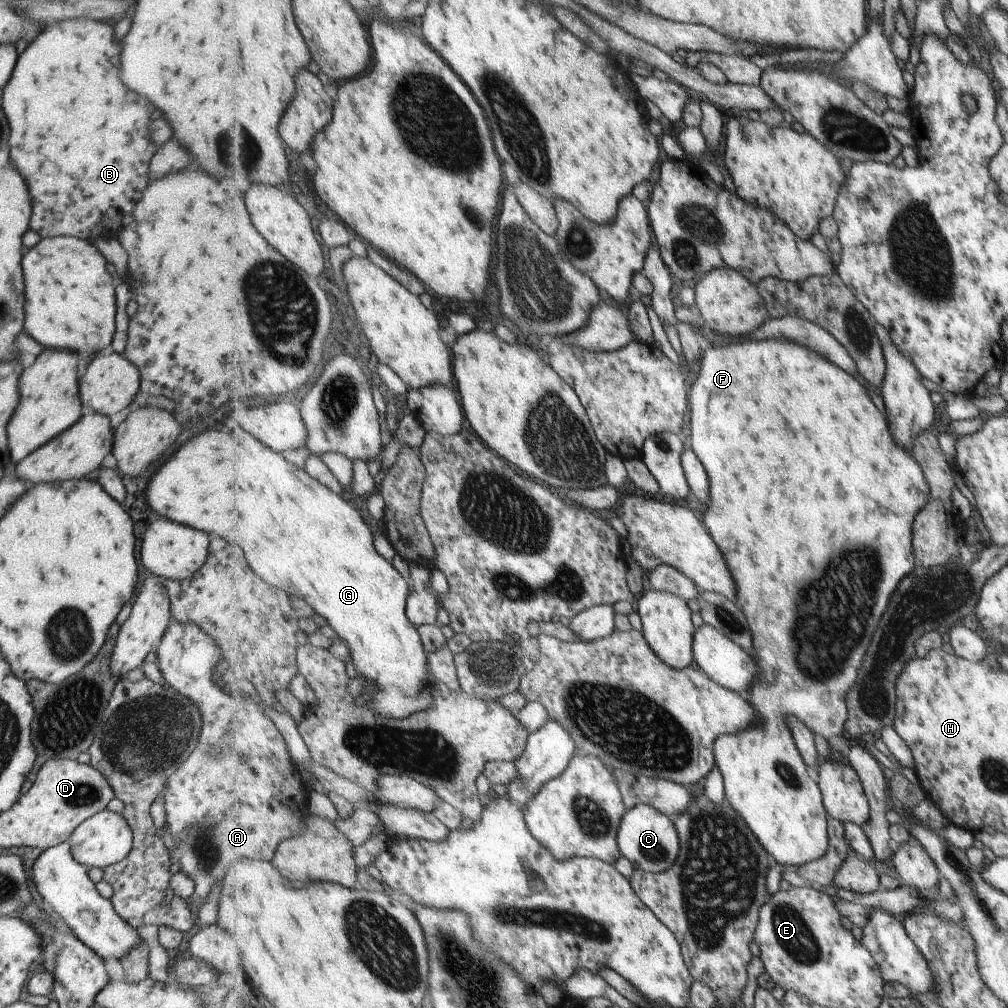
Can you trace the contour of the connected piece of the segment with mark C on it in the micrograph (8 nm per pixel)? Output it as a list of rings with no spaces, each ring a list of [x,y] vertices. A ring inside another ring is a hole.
[[[645,804],[628,809],[623,815],[618,830],[618,845],[634,869],[655,874],[668,871],[675,864],[681,850],[680,836],[674,821],[654,806]]]

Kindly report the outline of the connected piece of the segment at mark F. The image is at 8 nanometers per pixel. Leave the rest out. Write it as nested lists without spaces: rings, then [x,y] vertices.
[[[748,338],[743,340],[745,342],[743,346],[731,342],[725,347],[705,346],[698,377],[691,389],[691,447],[703,460],[711,476],[711,504],[703,512],[703,518],[711,526],[715,542],[723,546],[723,556],[731,566],[735,582],[741,584],[739,604],[749,620],[755,642],[755,660],[761,668],[761,678],[744,694],[751,706],[761,712],[761,718],[745,730],[719,737],[715,741],[712,756],[723,773],[727,801],[739,811],[739,814],[743,814],[747,824],[767,849],[772,862],[777,862],[785,869],[796,869],[821,858],[829,850],[829,814],[820,786],[807,772],[808,764],[799,750],[787,718],[797,716],[829,744],[835,736],[847,737],[846,722],[850,720],[848,695],[860,677],[875,626],[879,624],[885,608],[889,606],[889,600],[897,584],[915,565],[910,541],[912,522],[915,513],[925,504],[928,488],[916,460],[910,452],[904,451],[895,442],[894,435],[890,431],[890,422],[879,399],[869,389],[865,390],[866,386],[857,382],[849,372],[837,368],[823,356],[793,342],[747,342]]]

